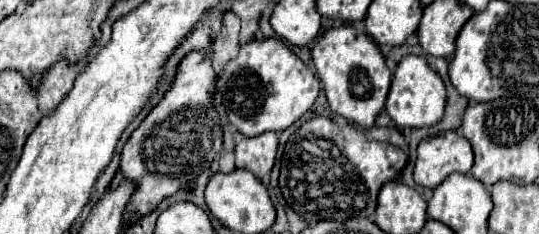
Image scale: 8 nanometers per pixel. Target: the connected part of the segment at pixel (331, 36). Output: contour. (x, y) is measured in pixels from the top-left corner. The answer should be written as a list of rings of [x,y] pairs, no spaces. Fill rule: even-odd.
[[[353,25],[331,27],[317,37],[315,47],[311,49],[311,59],[319,81],[323,83],[331,111],[363,129],[373,127],[377,113],[385,105],[391,83],[391,71],[373,39],[367,33],[359,33]]]

